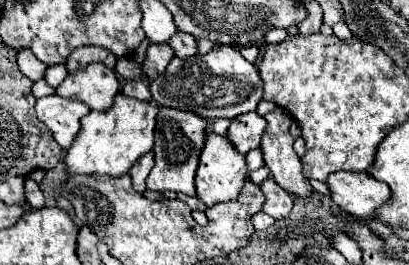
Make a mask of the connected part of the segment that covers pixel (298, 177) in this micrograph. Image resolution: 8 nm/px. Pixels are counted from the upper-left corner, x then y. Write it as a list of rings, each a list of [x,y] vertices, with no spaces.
[[[275,108],[263,118],[267,120],[267,128],[261,138],[265,166],[271,170],[271,176],[285,192],[309,196],[313,188],[309,180],[303,176],[301,158],[295,154],[293,150],[295,140],[289,134],[289,126],[293,122],[291,114],[285,112],[283,108]]]

